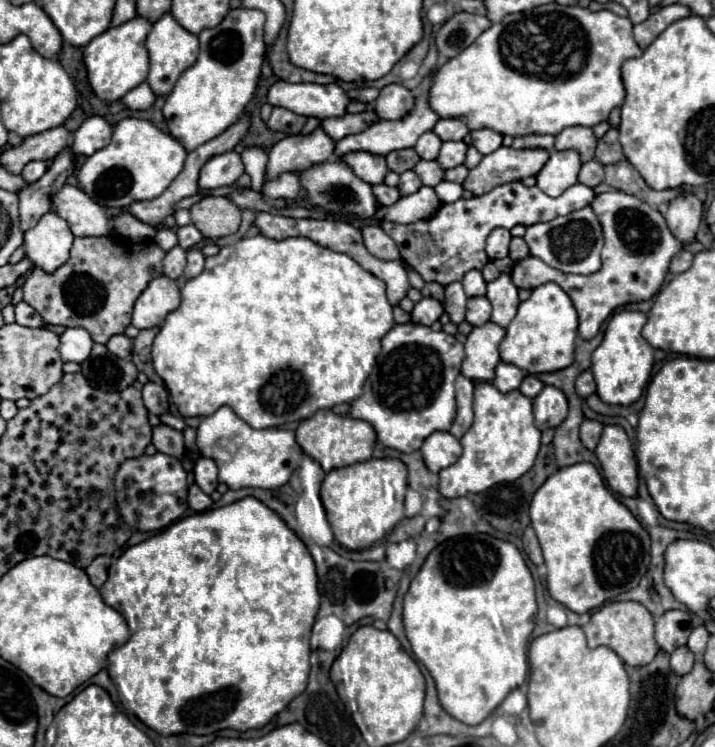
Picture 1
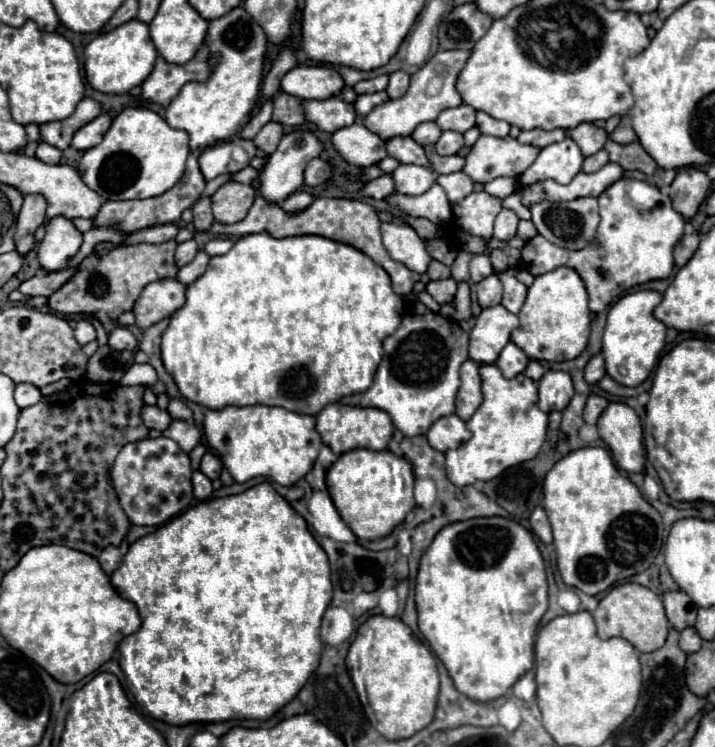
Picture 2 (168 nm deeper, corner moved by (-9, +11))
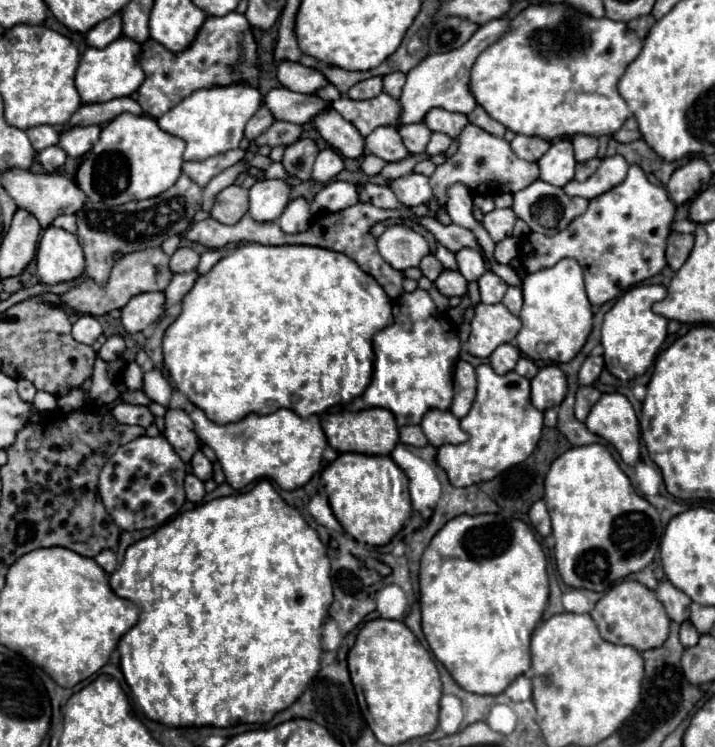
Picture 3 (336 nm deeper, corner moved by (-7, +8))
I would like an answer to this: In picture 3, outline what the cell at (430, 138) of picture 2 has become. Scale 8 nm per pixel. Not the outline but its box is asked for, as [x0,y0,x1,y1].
[398,123,432,155]

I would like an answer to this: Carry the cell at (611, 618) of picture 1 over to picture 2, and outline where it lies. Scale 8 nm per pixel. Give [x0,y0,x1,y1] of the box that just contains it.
[592,582,668,652]

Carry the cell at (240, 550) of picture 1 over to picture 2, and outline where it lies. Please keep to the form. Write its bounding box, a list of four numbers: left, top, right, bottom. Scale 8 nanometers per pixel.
[110,482,332,724]

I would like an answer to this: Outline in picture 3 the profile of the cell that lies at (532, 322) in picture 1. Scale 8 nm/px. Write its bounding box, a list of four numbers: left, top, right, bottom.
[516,259,592,363]

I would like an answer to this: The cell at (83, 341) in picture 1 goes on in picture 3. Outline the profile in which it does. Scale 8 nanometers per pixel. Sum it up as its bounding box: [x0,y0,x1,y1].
[72,315,102,345]

